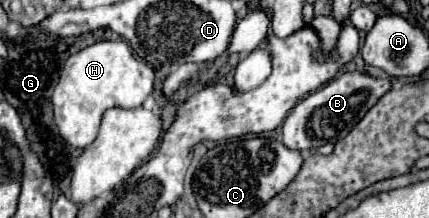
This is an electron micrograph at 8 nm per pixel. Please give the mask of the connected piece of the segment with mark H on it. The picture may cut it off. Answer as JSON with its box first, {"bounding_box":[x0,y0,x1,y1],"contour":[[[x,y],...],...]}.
{"bounding_box":[52,41,154,147],"contour":[[[98,41],[74,55],[68,57],[66,65],[60,69],[59,81],[54,87],[52,105],[54,122],[60,129],[60,135],[72,147],[88,147],[100,127],[100,119],[110,107],[140,107],[146,97],[152,93],[154,71],[144,61],[138,61],[132,55],[132,49],[126,41]]]}

